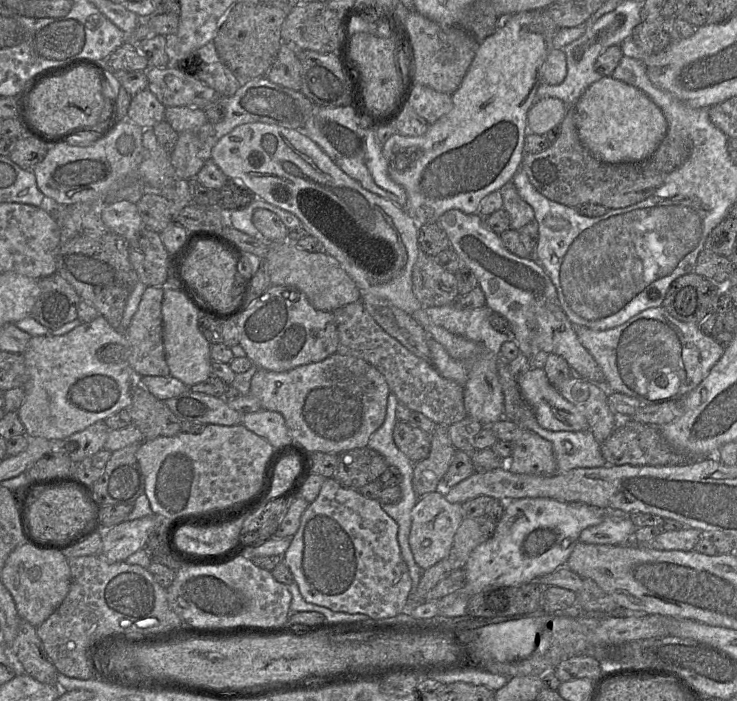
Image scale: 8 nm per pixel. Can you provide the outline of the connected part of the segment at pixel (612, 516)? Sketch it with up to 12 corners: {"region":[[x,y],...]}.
{"region":[[609,511],[582,530],[579,542],[602,545],[633,541],[630,514]]}

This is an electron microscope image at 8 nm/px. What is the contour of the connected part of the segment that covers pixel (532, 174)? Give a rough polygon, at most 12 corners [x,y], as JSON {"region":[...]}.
{"region":[[574,105],[522,169],[548,199],[625,208],[689,157],[666,134],[641,162],[609,164],[581,142]]}

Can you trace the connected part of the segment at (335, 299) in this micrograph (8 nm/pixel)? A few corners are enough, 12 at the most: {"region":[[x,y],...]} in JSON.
{"region":[[270,242],[271,285],[305,294],[333,312],[361,291],[325,252]]}

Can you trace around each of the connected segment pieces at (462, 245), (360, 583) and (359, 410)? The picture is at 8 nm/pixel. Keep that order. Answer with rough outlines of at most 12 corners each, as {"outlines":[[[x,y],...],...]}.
{"outlines":[[[477,212],[437,224],[530,359],[537,317],[560,305],[535,258],[511,253]],[[326,478],[282,561],[306,602],[373,620],[411,578],[379,500]],[[335,353],[258,369],[250,393],[311,452],[363,448],[390,390]]]}

